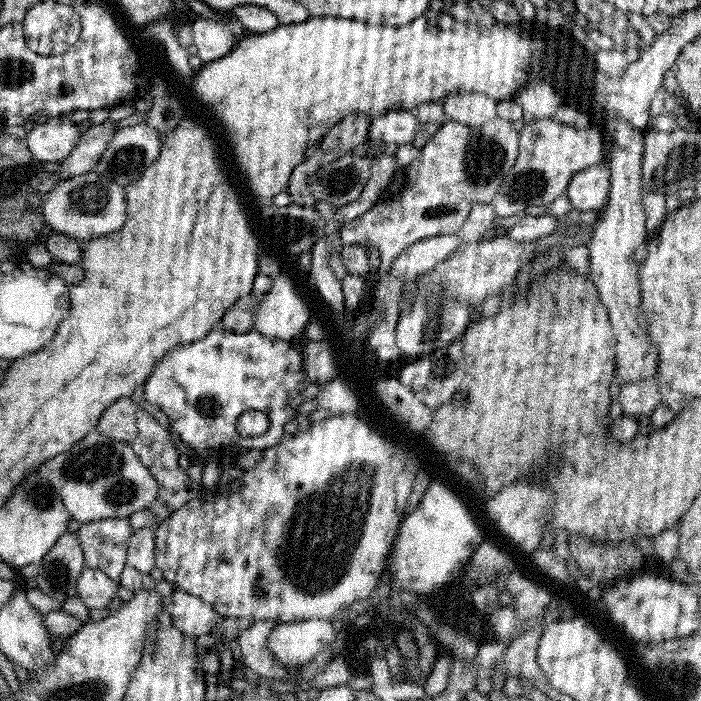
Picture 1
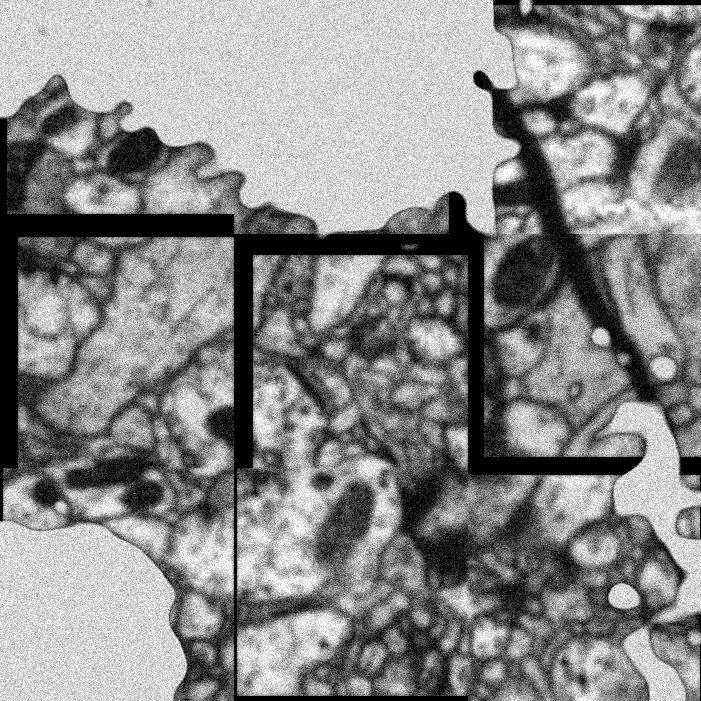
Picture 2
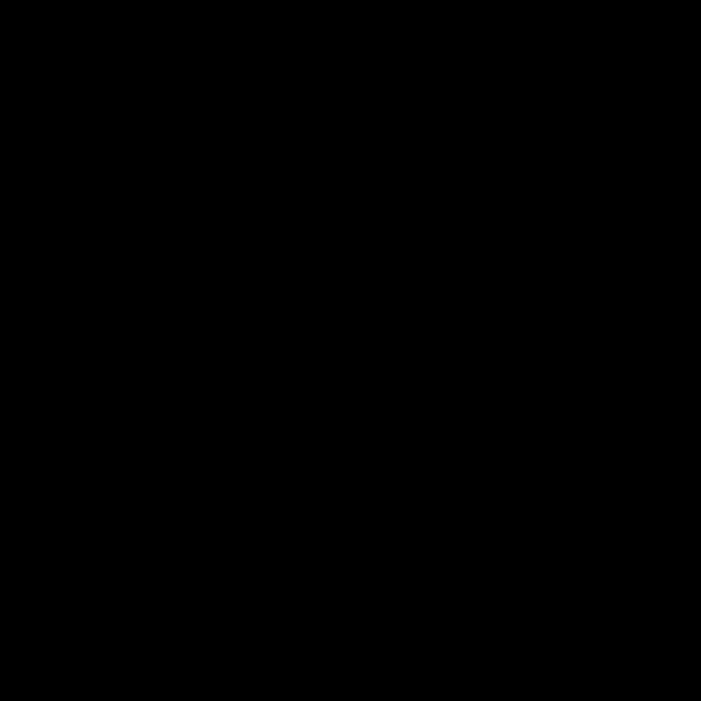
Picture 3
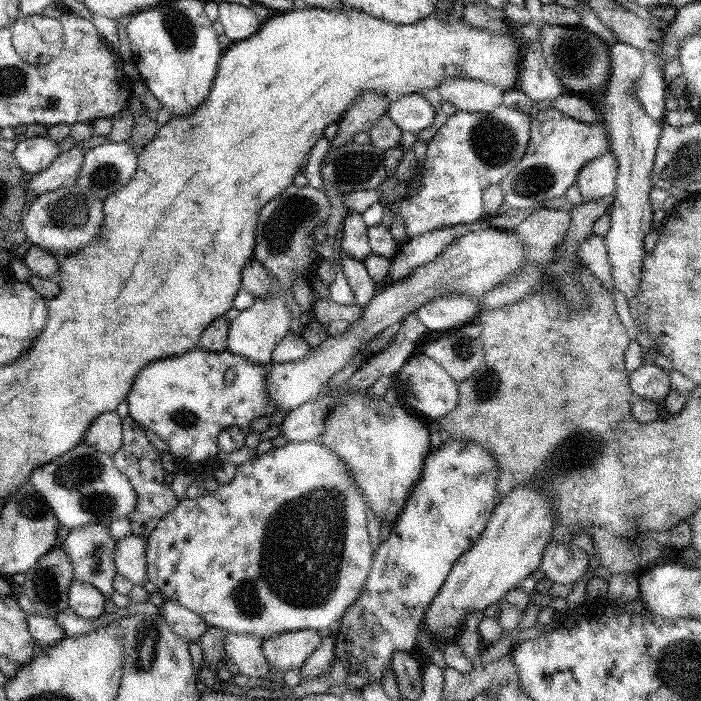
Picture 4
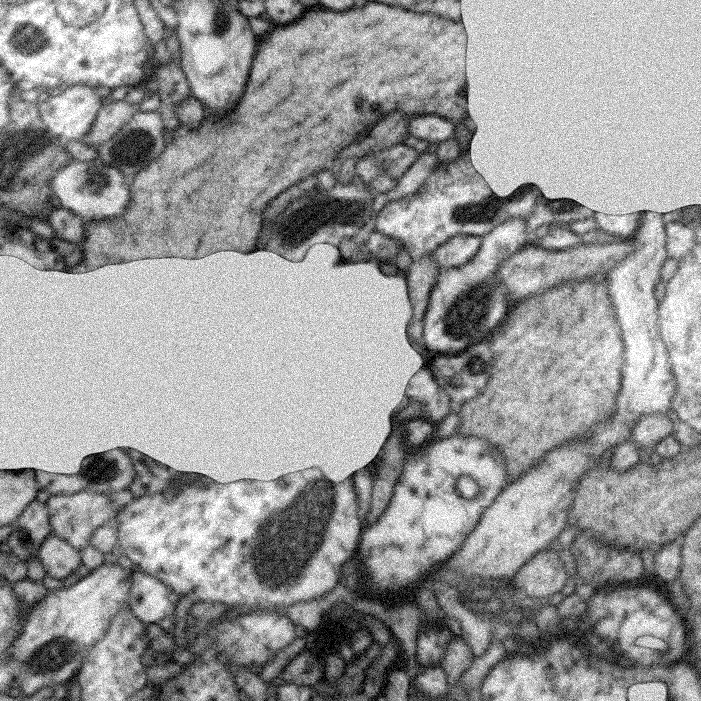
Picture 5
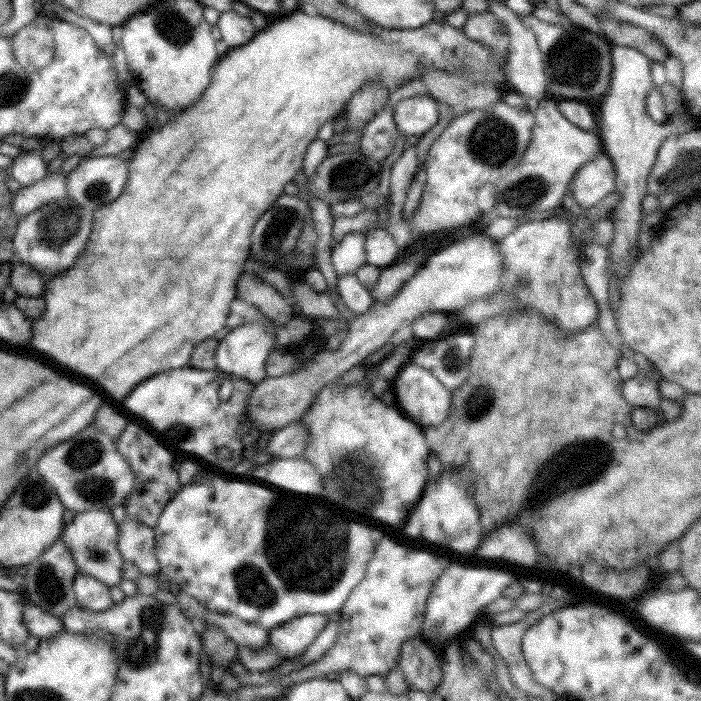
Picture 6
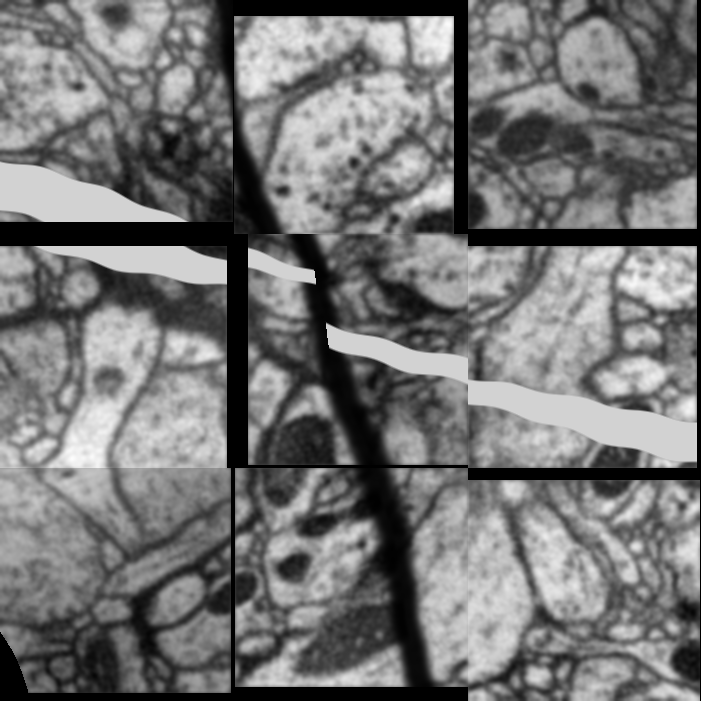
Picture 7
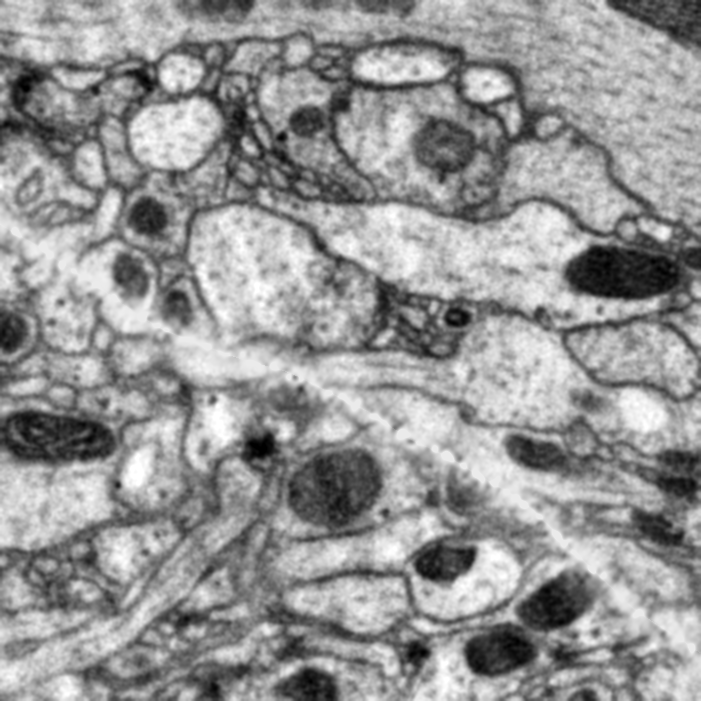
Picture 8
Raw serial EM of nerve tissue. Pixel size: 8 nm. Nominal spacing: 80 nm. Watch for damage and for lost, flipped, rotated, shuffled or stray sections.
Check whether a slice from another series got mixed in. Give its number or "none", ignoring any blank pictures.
8

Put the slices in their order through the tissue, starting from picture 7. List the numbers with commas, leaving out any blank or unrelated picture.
7, 2, 5, 1, 4, 6

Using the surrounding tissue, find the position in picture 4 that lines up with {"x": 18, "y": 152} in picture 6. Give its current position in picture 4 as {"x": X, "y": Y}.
{"x": 24, "y": 139}

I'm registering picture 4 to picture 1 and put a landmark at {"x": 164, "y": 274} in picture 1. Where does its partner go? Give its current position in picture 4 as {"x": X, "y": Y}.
{"x": 144, "y": 289}

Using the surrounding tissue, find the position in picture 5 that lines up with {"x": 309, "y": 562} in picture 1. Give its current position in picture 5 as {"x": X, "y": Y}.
{"x": 270, "y": 564}

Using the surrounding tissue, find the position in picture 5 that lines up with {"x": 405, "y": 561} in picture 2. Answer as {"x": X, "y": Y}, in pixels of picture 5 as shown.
{"x": 355, "y": 571}

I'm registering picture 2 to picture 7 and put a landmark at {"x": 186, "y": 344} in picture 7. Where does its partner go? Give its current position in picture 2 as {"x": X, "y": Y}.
{"x": 552, "y": 425}

